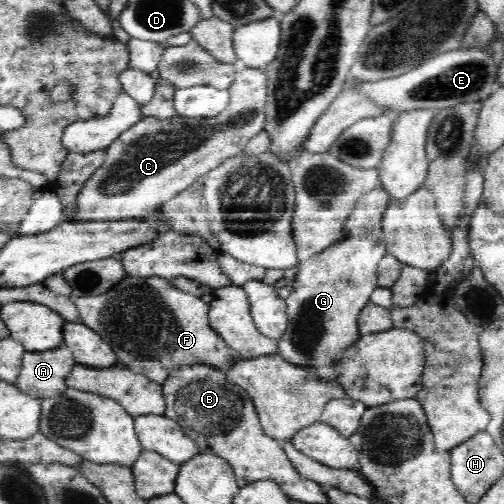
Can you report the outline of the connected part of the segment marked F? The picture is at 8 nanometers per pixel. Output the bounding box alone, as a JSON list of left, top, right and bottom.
[72,275,240,383]

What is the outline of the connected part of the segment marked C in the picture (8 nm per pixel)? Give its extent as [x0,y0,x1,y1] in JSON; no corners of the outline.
[67,67,267,223]

